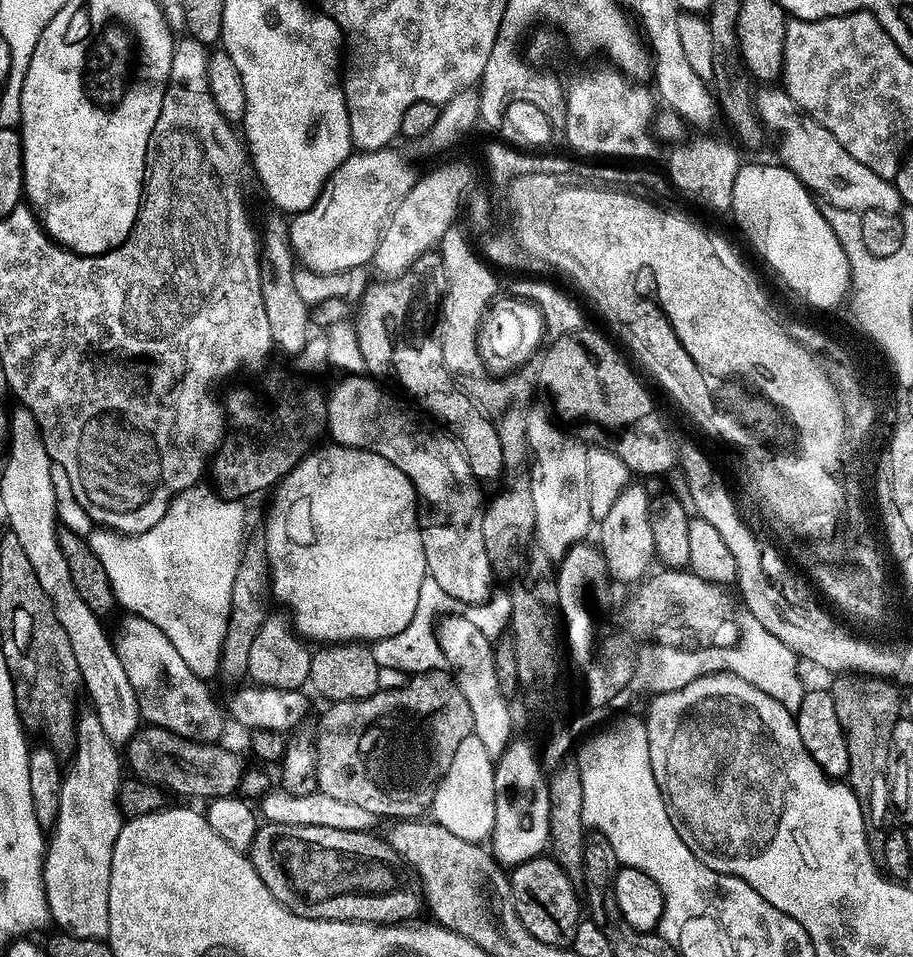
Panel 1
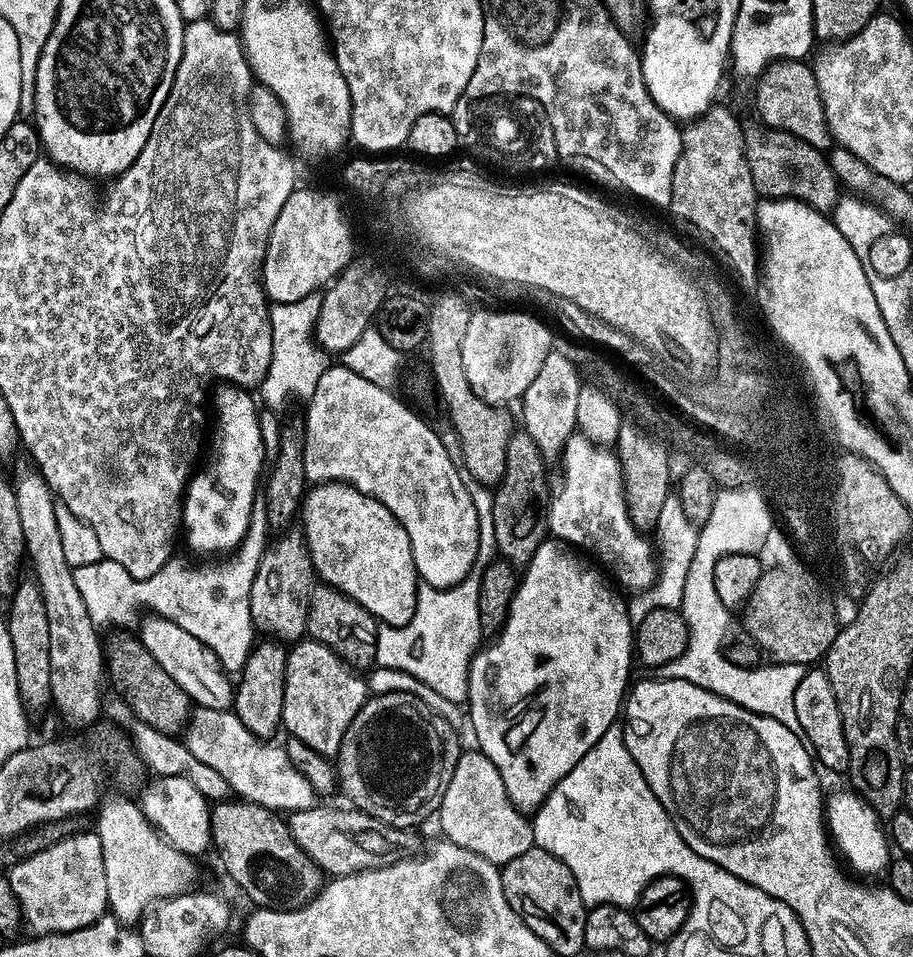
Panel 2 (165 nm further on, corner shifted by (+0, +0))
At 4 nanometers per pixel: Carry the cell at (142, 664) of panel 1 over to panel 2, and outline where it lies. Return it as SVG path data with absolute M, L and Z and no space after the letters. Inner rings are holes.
M197 707L193 711L192 719L184 734L186 747L206 766L213 768L226 780L231 791L239 799L250 804L256 804L260 808L270 809L277 814L291 814L294 812L305 812L317 807L318 797L310 782L303 778L302 774L294 768L290 762L287 749L276 747L278 745L257 739L250 734L246 726L233 711L216 711Z

